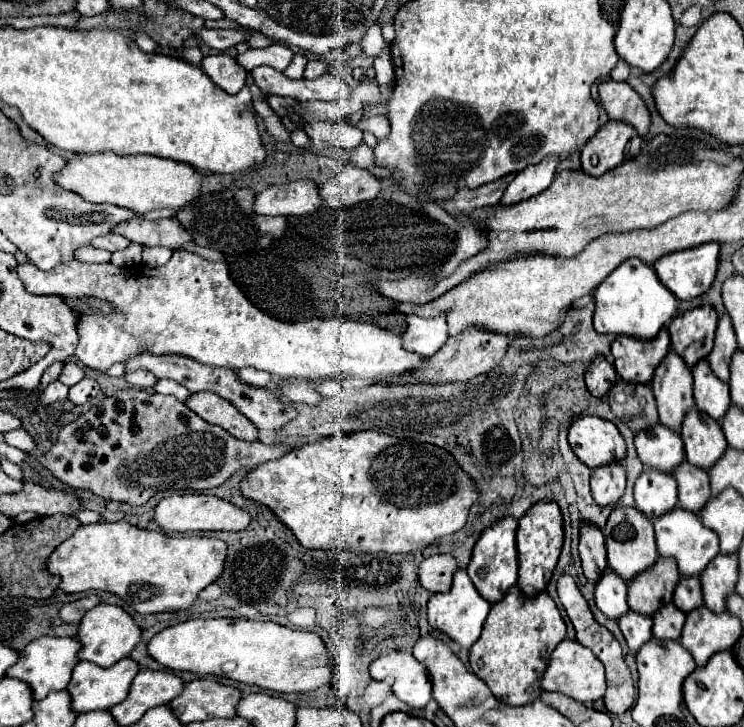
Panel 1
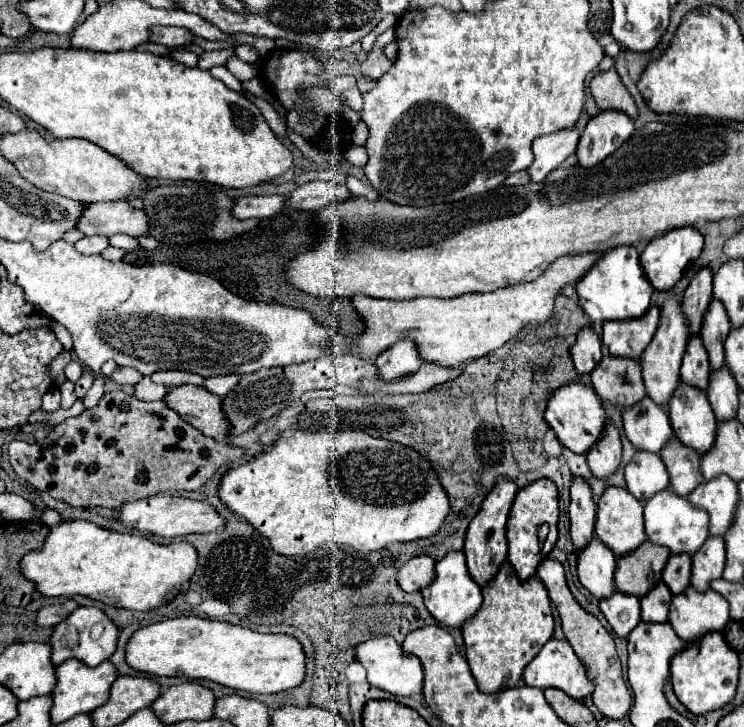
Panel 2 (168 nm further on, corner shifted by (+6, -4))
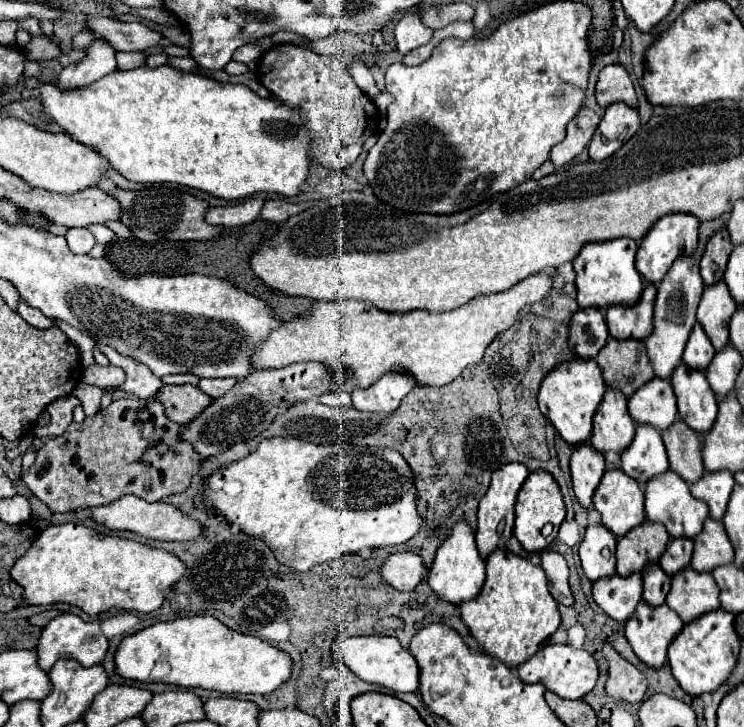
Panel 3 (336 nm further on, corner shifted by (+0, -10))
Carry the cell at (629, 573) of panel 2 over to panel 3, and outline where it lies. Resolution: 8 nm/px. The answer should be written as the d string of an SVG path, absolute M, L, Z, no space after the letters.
M645 519L639 527L633 527L623 537L617 537L617 573L641 573L647 563L657 563L667 541L669 535L663 523L651 523Z

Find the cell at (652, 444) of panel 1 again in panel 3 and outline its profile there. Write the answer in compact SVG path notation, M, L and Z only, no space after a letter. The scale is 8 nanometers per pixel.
M659 377L647 381L631 395L629 413L635 423L649 423L659 431L667 429L677 419L677 403L671 383Z

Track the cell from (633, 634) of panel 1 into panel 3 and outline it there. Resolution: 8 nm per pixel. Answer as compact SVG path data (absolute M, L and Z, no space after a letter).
M613 573L593 583L593 599L615 621L625 623L627 615L635 611L641 599L641 587L643 587L641 573L633 573L627 577Z

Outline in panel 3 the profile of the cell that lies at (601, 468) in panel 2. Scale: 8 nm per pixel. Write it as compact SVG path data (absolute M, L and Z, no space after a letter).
M607 389L593 417L591 445L599 451L623 451L635 435L635 421L627 409L627 397L617 389Z

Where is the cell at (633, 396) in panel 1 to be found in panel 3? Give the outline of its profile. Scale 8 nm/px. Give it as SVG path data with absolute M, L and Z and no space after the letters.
M609 337L603 351L597 355L605 383L627 397L633 395L637 387L647 383L647 379L655 377L643 343L643 339Z

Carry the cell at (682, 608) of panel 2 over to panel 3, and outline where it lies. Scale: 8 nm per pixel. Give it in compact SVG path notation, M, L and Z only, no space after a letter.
M687 565L671 577L667 605L677 611L685 623L707 611L719 609L719 589L715 587L715 579L711 573L699 573Z

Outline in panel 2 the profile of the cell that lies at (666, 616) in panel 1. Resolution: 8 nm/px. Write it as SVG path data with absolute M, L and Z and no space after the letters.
M661 581L661 585L657 589L653 589L653 593L649 593L649 597L641 599L643 621L645 623L667 623L671 599L673 599L673 595L669 593L669 587Z

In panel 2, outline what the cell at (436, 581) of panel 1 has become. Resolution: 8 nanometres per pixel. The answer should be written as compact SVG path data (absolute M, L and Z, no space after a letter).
M427 555L413 557L397 573L397 583L407 593L421 591L427 585L431 585L433 581L435 581L435 561L431 557L427 557Z

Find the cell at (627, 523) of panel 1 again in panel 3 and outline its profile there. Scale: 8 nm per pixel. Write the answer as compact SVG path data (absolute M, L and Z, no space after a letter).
M607 469L603 473L603 479L593 493L593 505L601 515L601 523L617 537L645 519L643 485L621 469Z

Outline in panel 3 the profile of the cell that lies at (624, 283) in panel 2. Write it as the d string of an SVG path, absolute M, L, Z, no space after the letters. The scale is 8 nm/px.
M629 237L585 243L579 255L573 259L573 269L577 275L575 287L579 307L605 309L609 305L635 305L645 287L643 277L635 267L635 253L637 253L637 241Z

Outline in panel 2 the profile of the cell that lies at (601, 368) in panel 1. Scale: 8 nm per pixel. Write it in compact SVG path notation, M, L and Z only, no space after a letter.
M585 329L585 333L577 335L575 345L571 347L571 357L579 375L589 375L603 357L601 339L593 333L593 329Z

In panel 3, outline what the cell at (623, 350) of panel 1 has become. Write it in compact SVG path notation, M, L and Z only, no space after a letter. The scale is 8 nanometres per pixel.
M647 283L635 307L607 307L605 319L611 337L615 339L645 339L651 333L653 303L657 287Z

